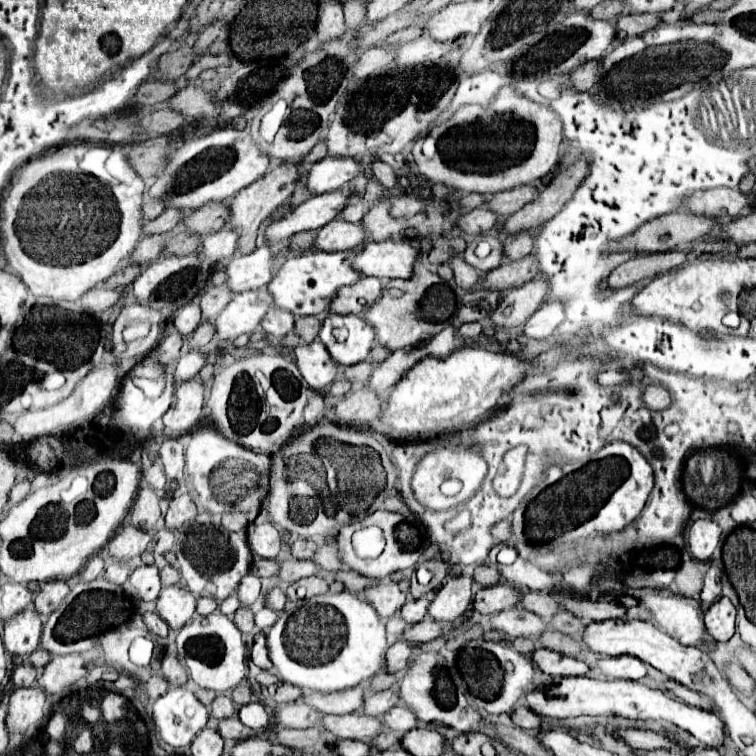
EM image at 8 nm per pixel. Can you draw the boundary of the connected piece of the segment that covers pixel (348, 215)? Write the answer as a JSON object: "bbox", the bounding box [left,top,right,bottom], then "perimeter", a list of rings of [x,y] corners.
{"bbox":[340,199,368,223],"perimeter":[[[362,199],[360,203],[356,203],[356,205],[348,205],[348,209],[344,209],[342,213],[340,213],[340,217],[344,219],[344,221],[350,221],[350,223],[360,223],[362,221],[362,217],[368,213],[368,201],[366,199]]]}

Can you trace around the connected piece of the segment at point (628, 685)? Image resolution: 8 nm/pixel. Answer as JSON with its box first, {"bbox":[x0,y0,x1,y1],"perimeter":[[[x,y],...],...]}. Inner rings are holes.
{"bbox":[528,677,724,747],"perimeter":[[[562,677],[558,683],[548,683],[528,693],[530,707],[542,715],[552,719],[580,717],[580,715],[618,715],[626,719],[664,719],[674,723],[676,727],[688,731],[698,741],[708,747],[720,747],[724,741],[724,723],[714,711],[702,711],[698,707],[680,703],[668,697],[660,689],[650,689],[638,681],[602,681],[590,677]],[[722,735],[722,737],[714,737]]]}

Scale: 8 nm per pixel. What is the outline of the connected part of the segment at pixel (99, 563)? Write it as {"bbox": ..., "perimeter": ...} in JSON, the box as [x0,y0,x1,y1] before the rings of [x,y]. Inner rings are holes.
{"bbox":[80,555,104,581],"perimeter":[[[94,555],[94,557],[86,563],[86,567],[84,567],[80,579],[84,579],[84,581],[92,581],[92,579],[96,579],[102,571],[104,571],[104,559],[102,559],[100,555]]]}

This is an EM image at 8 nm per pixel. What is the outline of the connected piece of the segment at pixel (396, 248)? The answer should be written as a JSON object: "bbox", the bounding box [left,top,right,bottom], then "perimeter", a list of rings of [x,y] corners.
{"bbox":[354,241,420,279],"perimeter":[[[382,241],[368,243],[360,253],[356,253],[354,265],[360,273],[378,279],[408,279],[412,277],[414,261],[420,249],[402,241]]]}

